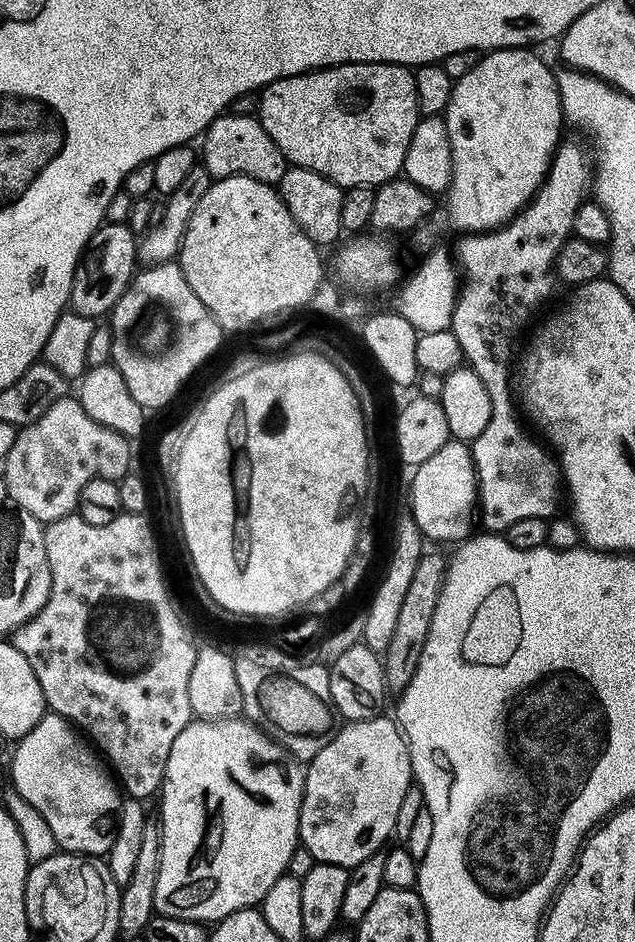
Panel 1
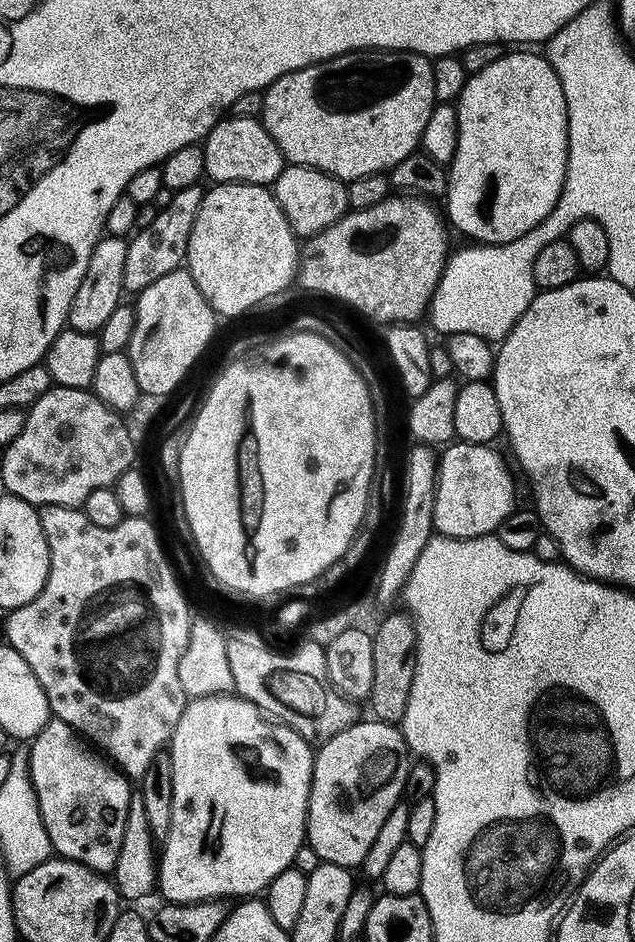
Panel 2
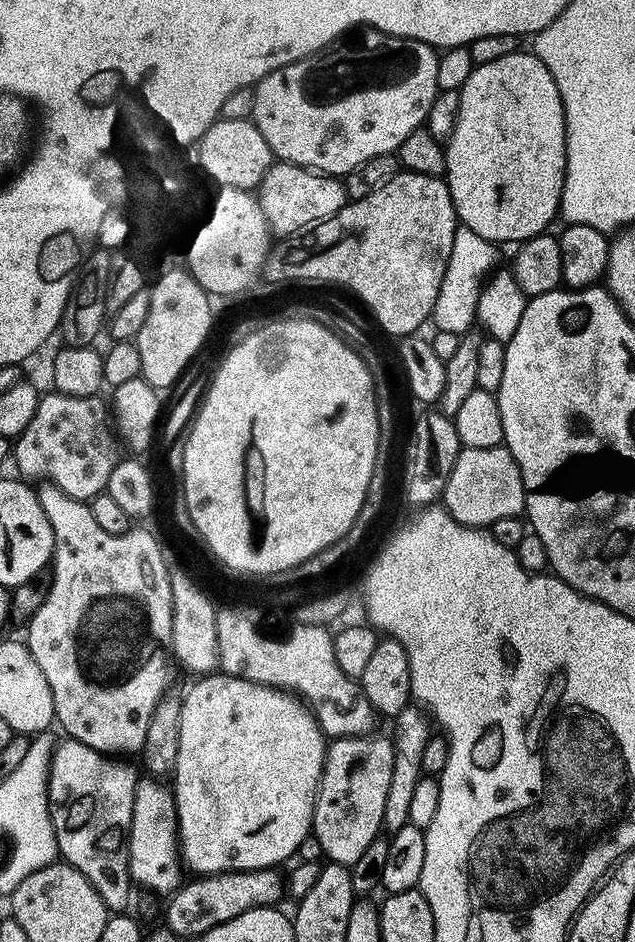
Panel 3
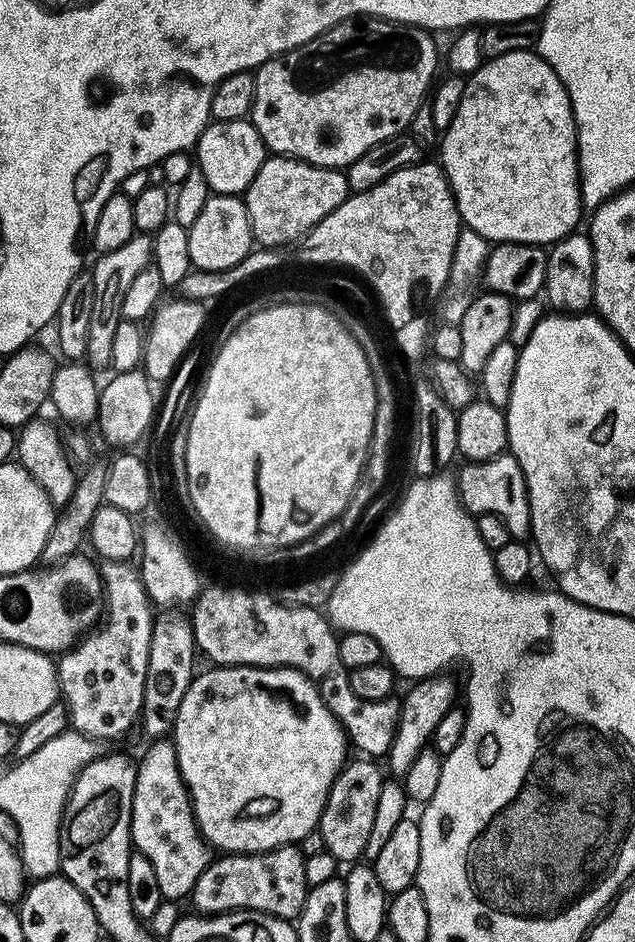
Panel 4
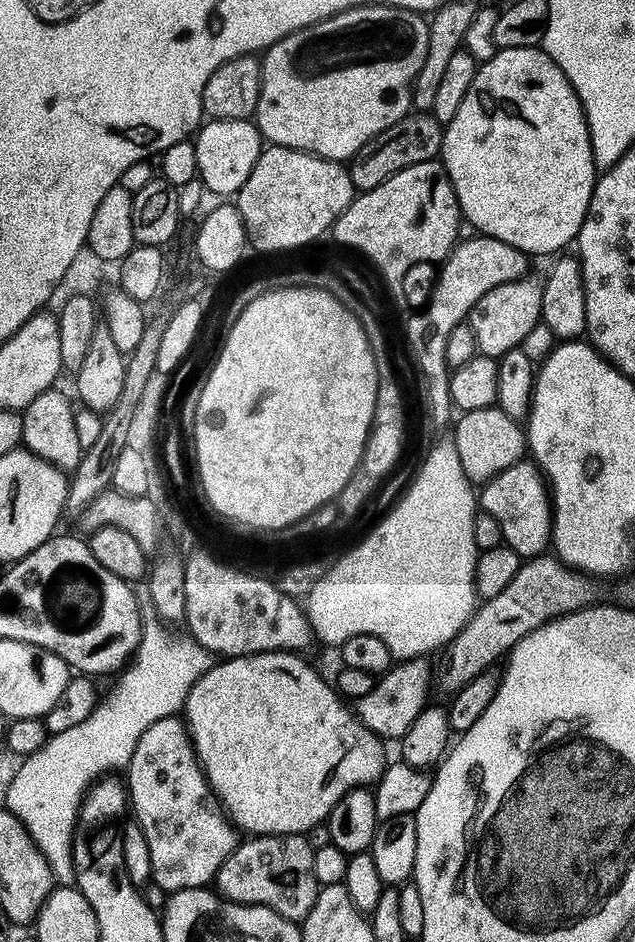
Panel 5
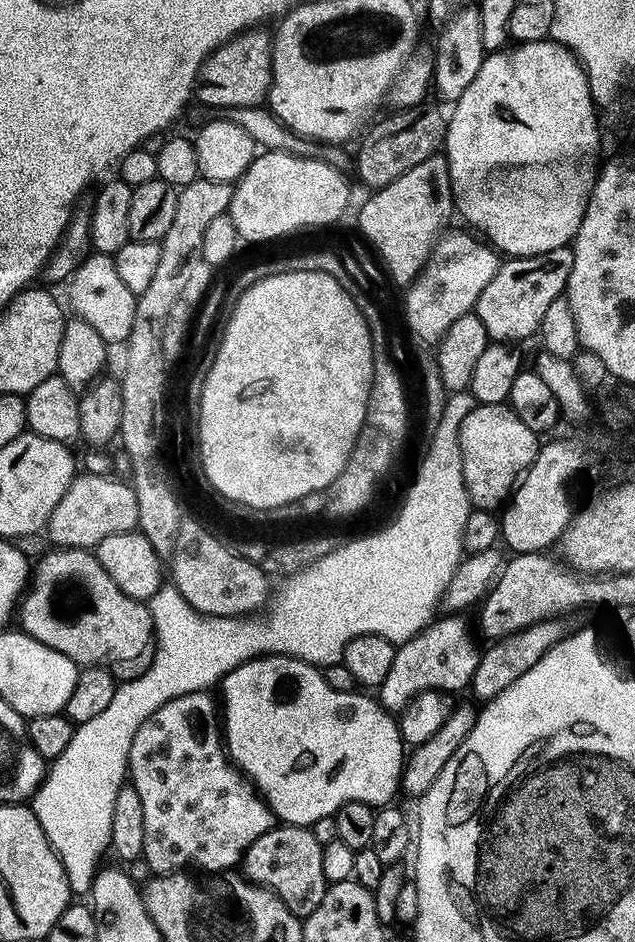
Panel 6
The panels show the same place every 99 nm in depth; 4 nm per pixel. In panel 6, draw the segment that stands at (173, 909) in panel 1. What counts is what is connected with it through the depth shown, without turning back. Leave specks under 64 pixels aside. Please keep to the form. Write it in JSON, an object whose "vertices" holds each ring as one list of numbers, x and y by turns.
{"vertices":[[258,656,254,660,248,660,242,666,230,670,218,685,220,691,219,699,222,701,222,739,226,745,226,751,231,763,235,764,249,780,252,781,256,791,260,793,263,801,277,821,285,824,303,824,311,826,318,822,318,818,335,816,336,811,346,802,362,802,373,806,384,806,389,803,392,795,400,792,400,775,404,769,406,759,406,745,397,717,389,712,383,703,371,700,371,695,360,690,350,692,336,692,332,686,326,682,323,671,317,665,307,664,305,660,299,660,296,656]]}

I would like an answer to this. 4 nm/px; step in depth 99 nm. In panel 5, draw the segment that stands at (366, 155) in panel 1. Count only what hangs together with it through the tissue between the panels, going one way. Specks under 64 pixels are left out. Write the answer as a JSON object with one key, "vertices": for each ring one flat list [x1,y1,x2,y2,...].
{"vertices":[[366,2,362,6,347,8,345,12,334,14,322,22,306,26,274,42,263,53,260,60,260,97,256,103,254,123,260,129,261,137,269,145,278,148,297,148,300,152,310,152,314,156,320,156,323,160,350,161,356,152,362,150,362,146,366,146,370,138,382,134,382,130,394,126,394,122,409,115,412,108,412,85,427,58,428,26,429,21,421,13,411,12,408,8,395,8,387,2,380,2,380,4]]}

